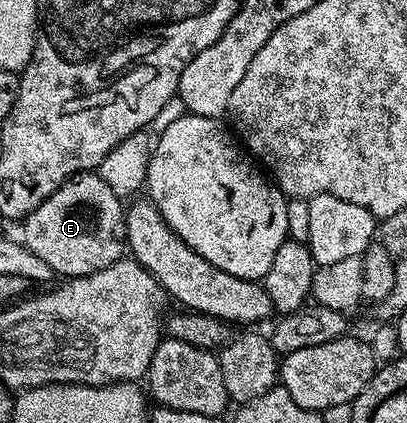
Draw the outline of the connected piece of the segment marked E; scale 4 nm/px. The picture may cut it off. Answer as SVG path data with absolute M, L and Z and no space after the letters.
M96 171L78 172L25 217L23 243L58 277L95 274L122 259L126 251L125 213L122 197L114 194Z

